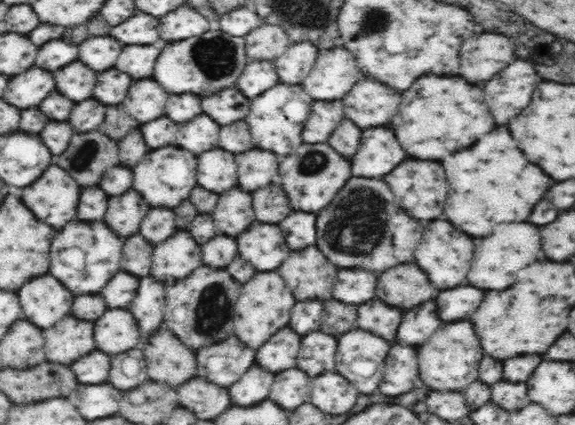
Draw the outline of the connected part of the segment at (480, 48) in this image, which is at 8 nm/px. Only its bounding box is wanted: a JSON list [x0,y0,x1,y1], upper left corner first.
[460,34,514,82]

